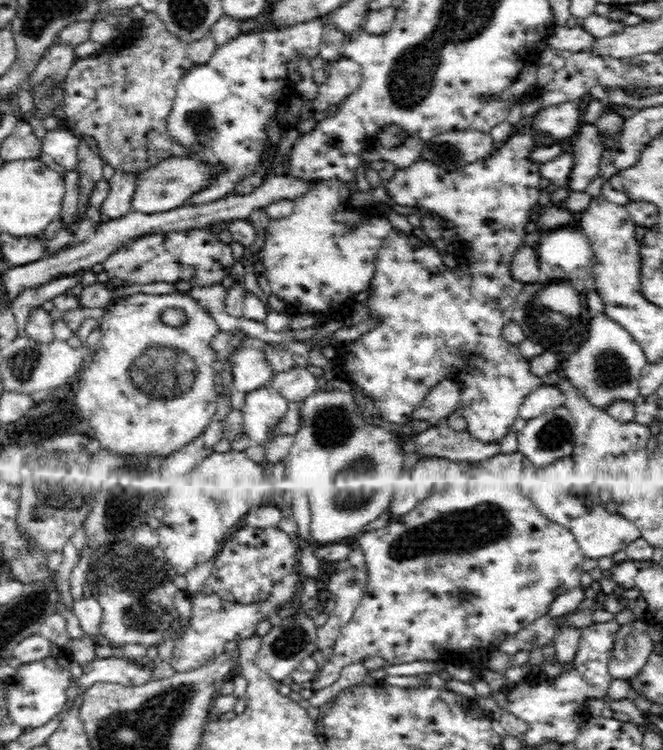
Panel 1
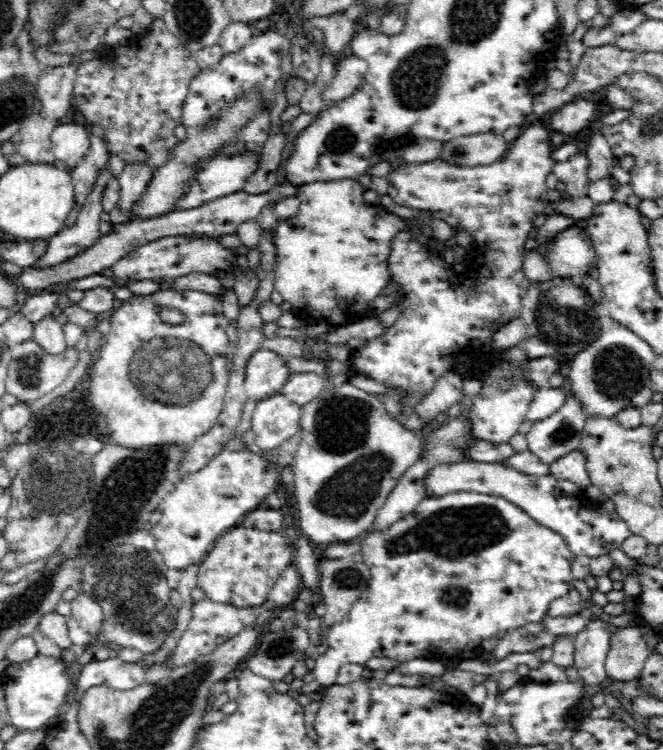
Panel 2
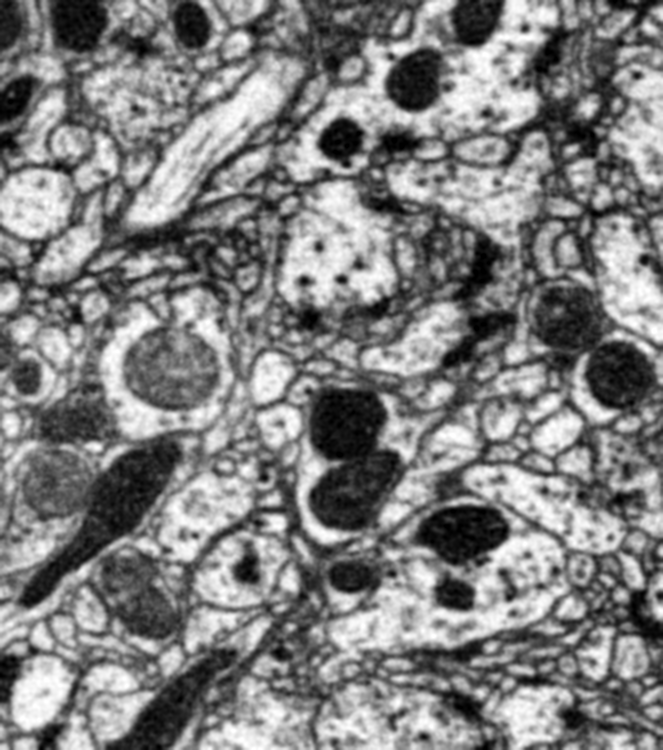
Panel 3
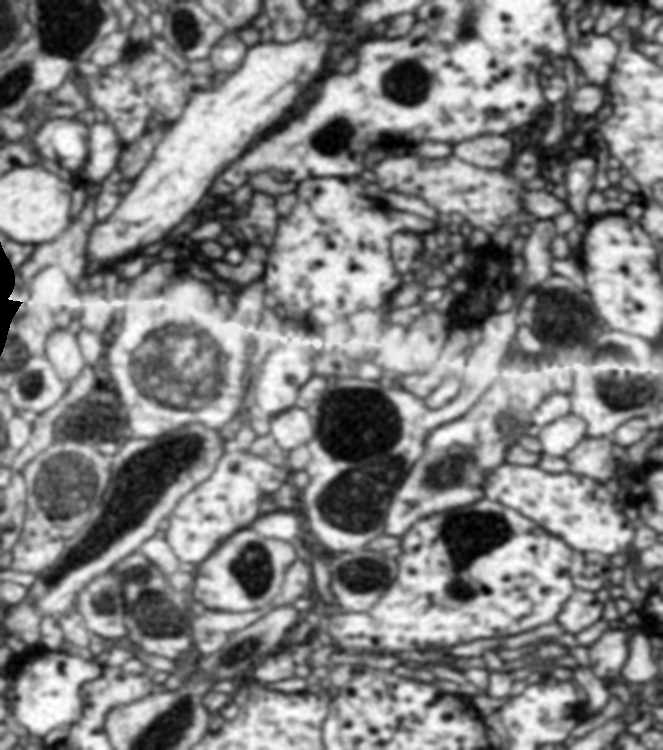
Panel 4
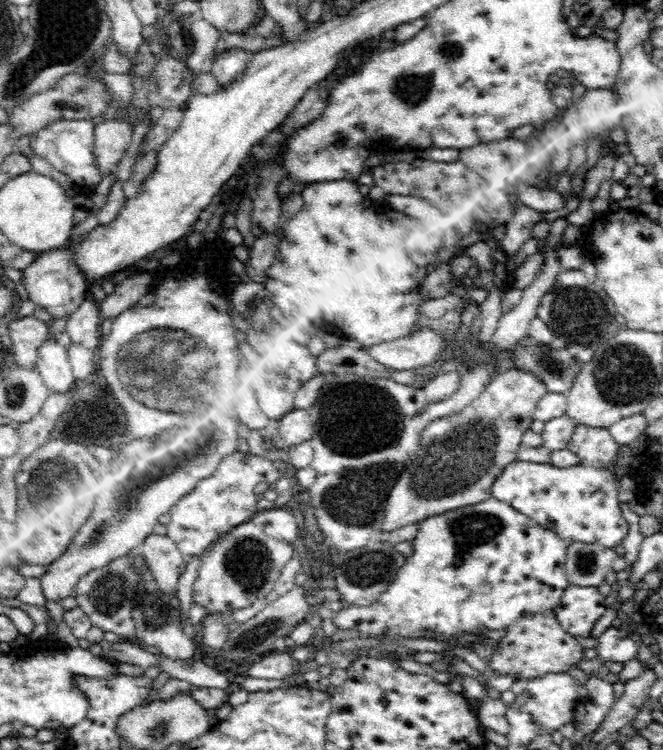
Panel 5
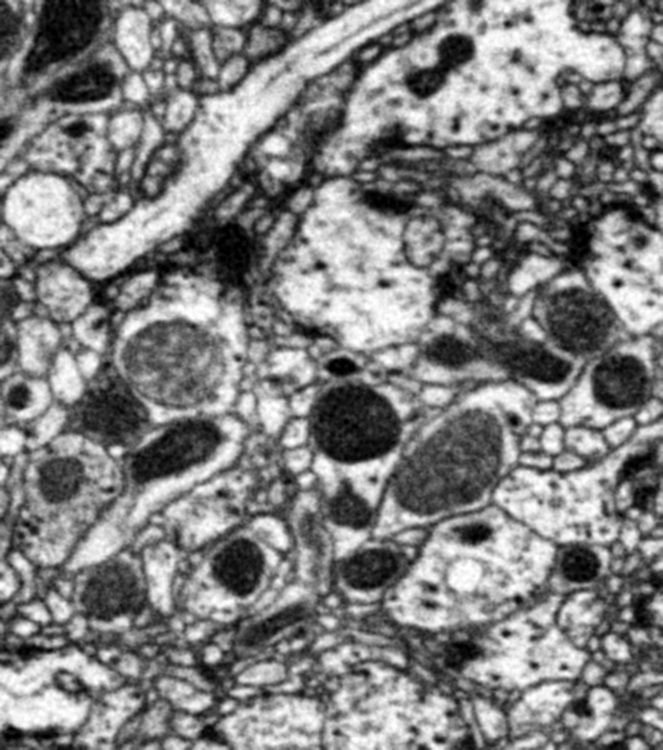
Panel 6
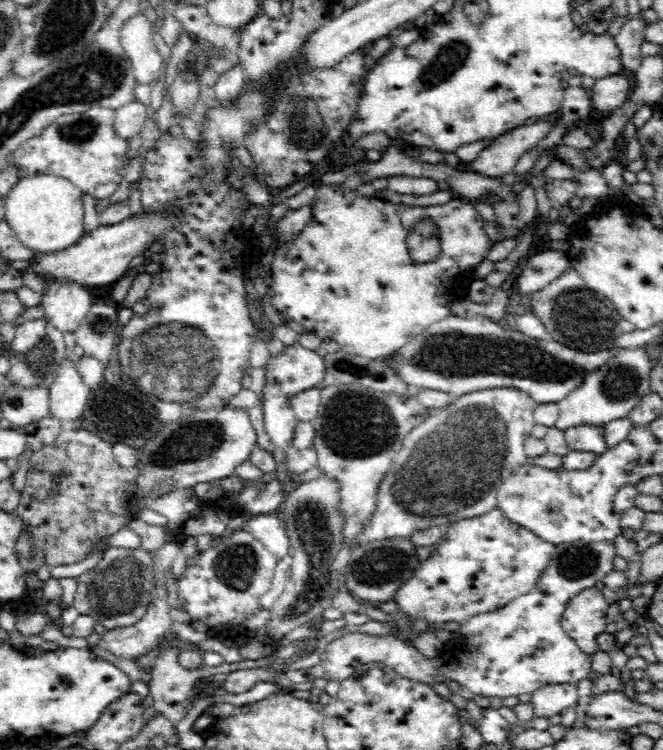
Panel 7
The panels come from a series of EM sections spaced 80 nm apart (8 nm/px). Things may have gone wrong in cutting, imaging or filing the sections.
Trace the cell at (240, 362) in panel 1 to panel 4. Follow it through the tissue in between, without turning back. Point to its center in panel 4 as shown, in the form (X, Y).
(282, 373)

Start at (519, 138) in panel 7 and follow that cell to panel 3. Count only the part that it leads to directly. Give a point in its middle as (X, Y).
(483, 150)

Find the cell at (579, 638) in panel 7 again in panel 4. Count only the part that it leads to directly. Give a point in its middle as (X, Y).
(582, 611)

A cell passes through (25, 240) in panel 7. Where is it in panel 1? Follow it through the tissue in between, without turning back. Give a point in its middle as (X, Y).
(22, 199)

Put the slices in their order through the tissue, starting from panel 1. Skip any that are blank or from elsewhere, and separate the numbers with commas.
1, 2, 3, 4, 5, 6, 7

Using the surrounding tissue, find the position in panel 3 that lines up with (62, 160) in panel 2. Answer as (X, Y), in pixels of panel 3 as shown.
(62, 160)

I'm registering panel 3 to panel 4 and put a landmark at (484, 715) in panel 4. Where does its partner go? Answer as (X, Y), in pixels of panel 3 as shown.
(477, 714)

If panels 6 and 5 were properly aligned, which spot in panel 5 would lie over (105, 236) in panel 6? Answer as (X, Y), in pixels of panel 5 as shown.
(99, 240)

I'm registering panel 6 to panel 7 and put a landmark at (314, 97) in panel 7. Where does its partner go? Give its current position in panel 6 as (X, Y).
(314, 97)

